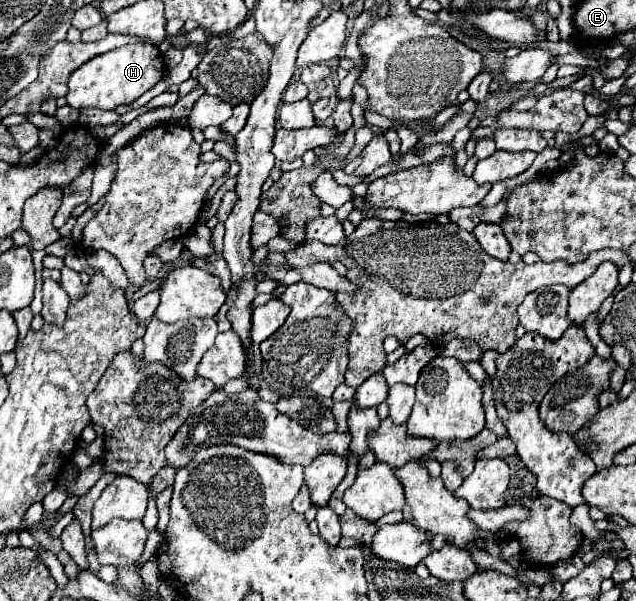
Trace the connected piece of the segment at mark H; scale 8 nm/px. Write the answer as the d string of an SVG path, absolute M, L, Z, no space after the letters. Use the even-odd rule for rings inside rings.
M129 45L117 51L109 51L99 55L97 59L81 65L69 77L69 93L67 105L73 109L95 107L103 111L113 111L119 105L129 105L155 87L165 73L165 63L161 51L155 45Z

